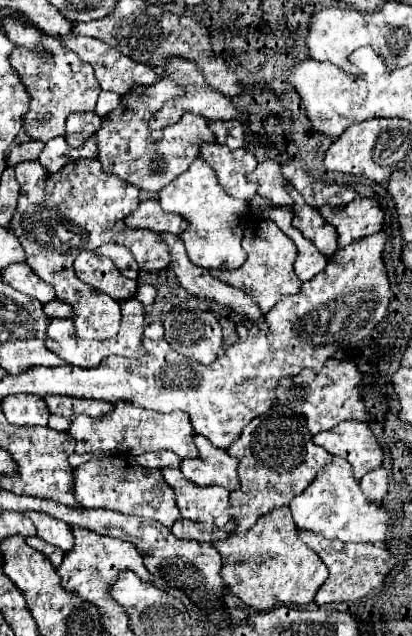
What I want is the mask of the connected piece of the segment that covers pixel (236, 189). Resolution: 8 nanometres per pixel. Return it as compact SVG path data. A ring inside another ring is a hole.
M202 143L200 155L216 171L218 181L228 195L238 197L240 201L250 201L256 195L258 185L246 179L246 173L250 173L258 165L252 153L248 153L246 149L230 151L226 149L226 145L218 143Z

